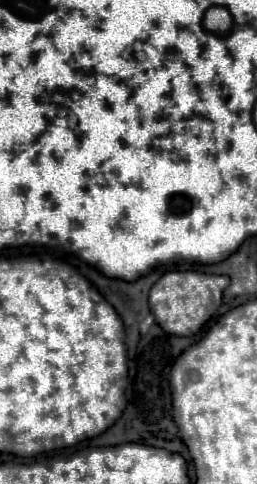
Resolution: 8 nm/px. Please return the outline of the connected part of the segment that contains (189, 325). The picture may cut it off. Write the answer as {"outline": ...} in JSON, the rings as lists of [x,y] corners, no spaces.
{"outline":[[[170,271],[164,273],[150,291],[148,303],[156,323],[170,335],[194,335],[211,319],[222,301],[222,291],[228,285],[228,275],[208,275],[200,271]]]}

